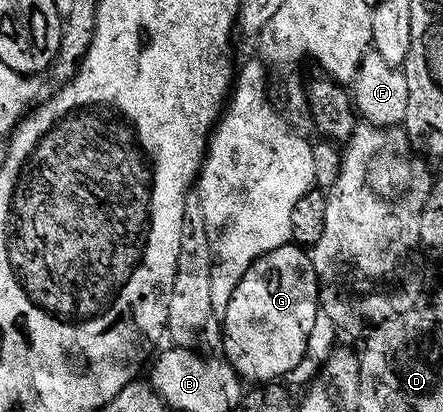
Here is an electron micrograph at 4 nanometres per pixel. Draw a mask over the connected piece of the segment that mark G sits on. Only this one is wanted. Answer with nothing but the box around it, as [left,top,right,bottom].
[221,242,320,382]

